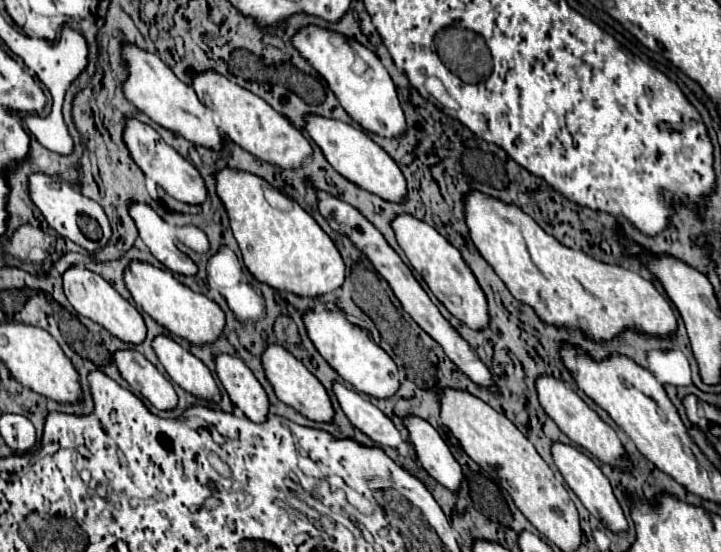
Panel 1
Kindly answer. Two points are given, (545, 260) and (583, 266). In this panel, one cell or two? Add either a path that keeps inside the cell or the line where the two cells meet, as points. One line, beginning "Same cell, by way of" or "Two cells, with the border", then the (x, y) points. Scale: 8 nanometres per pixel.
Same cell, by way of (565, 272)

